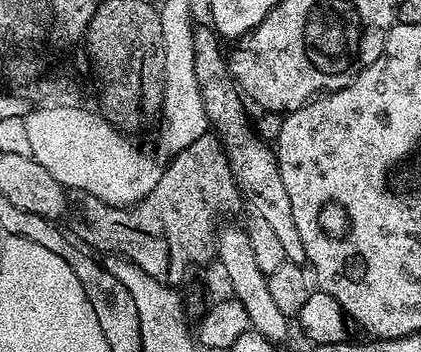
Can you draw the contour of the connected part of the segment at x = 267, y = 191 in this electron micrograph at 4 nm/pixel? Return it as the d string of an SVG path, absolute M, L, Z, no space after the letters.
M198 28L194 33L194 69L198 85L202 91L202 101L206 107L206 116L210 120L213 131L220 137L230 161L230 172L234 176L235 185L243 193L250 195L253 215L264 218L268 227L278 235L284 246L287 261L299 265L307 263L304 242L300 242L300 230L296 230L296 218L292 218L292 198L288 198L288 190L284 186L284 178L280 178L278 158L273 147L270 148L250 129L246 116L242 113L242 100L235 81L226 77L226 60L222 57L222 48L218 45L215 29Z

